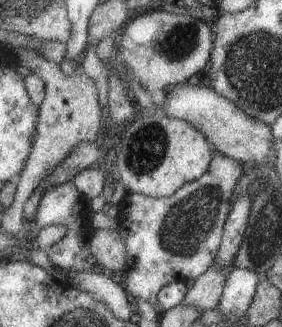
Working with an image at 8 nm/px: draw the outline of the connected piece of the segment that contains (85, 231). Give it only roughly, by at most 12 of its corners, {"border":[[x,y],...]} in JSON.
{"border":[[67,181],[44,189],[30,235],[62,224],[48,248],[67,276],[95,270],[85,196]]}

